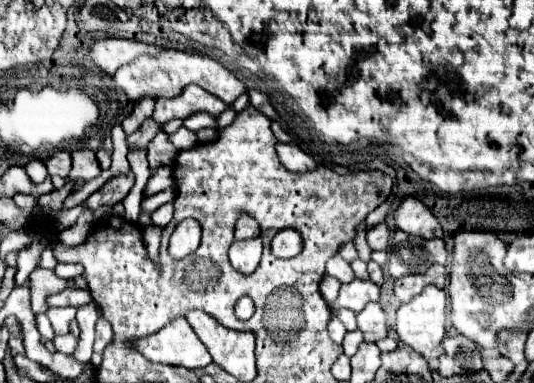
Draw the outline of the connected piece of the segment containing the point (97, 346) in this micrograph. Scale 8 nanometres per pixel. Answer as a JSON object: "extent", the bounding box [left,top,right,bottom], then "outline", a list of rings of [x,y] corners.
{"extent":[92,319,112,367],"outline":[[[98,319],[96,323],[96,343],[94,343],[94,355],[92,355],[92,363],[94,367],[98,367],[102,363],[102,353],[106,343],[112,341],[112,327],[106,319]]]}

